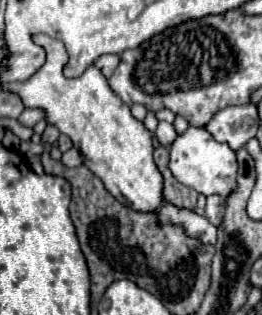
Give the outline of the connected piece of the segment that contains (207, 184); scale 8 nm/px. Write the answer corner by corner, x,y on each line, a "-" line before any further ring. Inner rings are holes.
189,127
183,135
179,135
173,141
169,169
179,183
183,183
207,197
209,195
227,197
227,193
231,193
231,189
235,189
235,177
237,177
235,151
229,145
215,141
211,137
211,133
207,133
205,127

